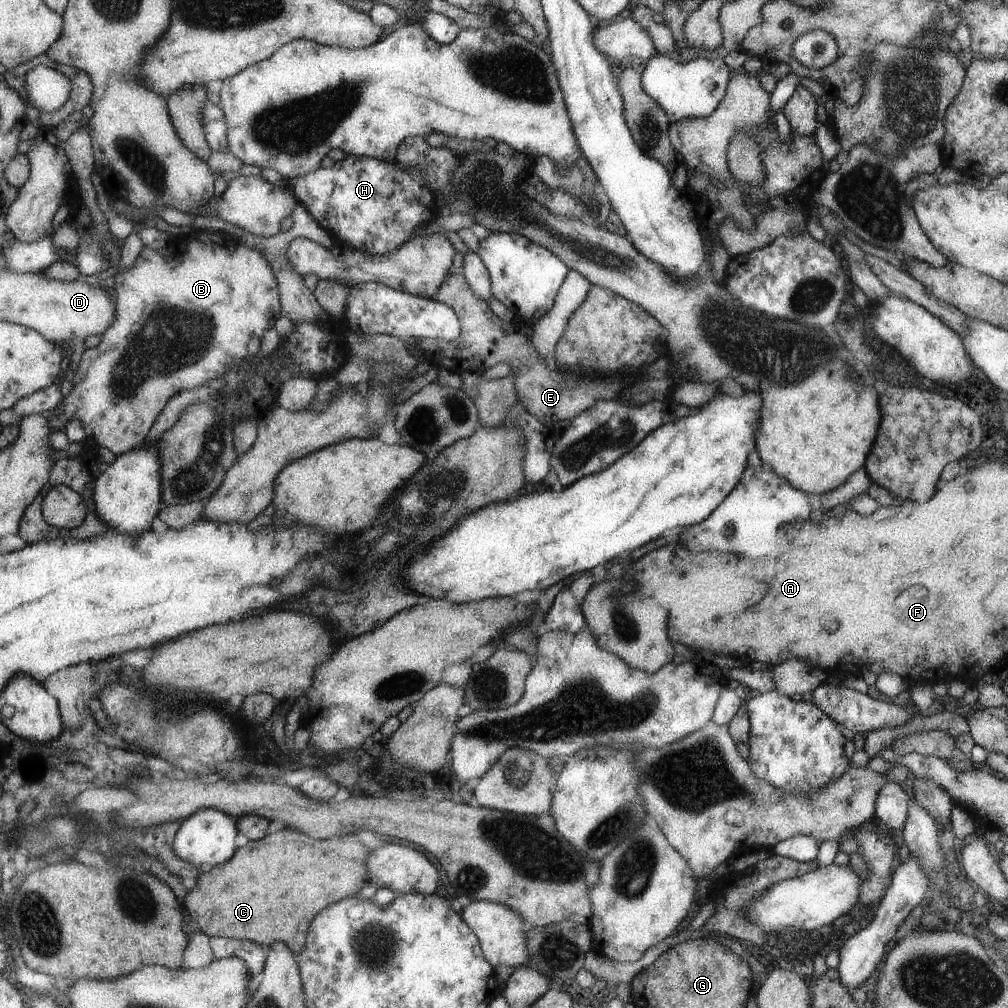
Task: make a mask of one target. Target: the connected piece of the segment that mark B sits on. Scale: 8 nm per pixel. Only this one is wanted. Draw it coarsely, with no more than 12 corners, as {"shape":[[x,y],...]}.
{"shape":[[198,230],[117,270],[116,321],[49,418],[111,458],[261,355],[258,250]]}

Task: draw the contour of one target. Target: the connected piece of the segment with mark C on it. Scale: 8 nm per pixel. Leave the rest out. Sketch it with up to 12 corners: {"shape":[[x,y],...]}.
{"shape":[[291,827],[203,868],[188,934],[281,941],[367,882],[354,835]]}

